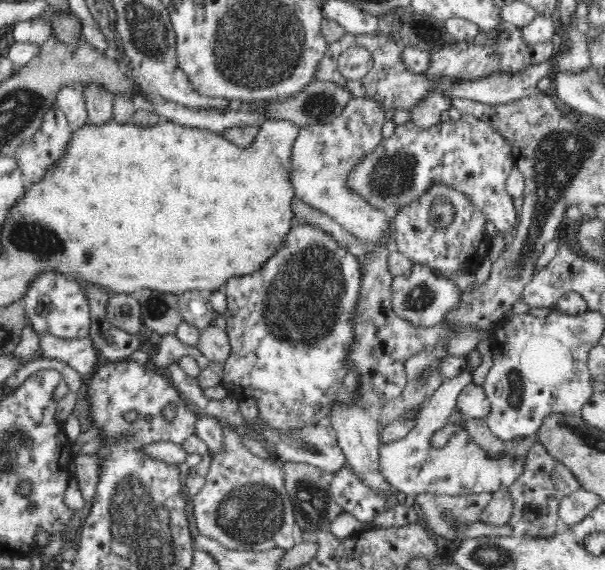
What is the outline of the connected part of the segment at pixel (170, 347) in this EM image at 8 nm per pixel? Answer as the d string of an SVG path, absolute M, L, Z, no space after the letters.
M163 335L161 336L161 343L157 353L154 353L151 357L153 365L165 369L169 363L174 363L184 355L190 355L197 361L200 371L205 370L209 365L209 359L205 359L203 354L197 346L185 345L182 343L176 335Z

